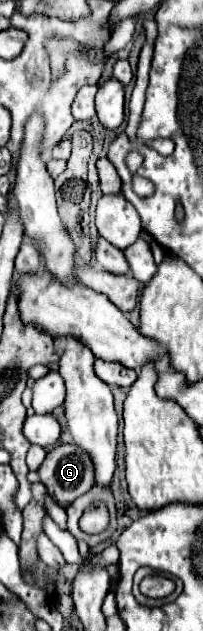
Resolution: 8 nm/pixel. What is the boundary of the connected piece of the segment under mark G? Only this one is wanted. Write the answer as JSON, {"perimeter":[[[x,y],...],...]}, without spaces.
{"perimeter":[[[57,445],[51,449],[37,473],[51,499],[61,507],[69,507],[93,487],[93,463],[75,445]]]}

